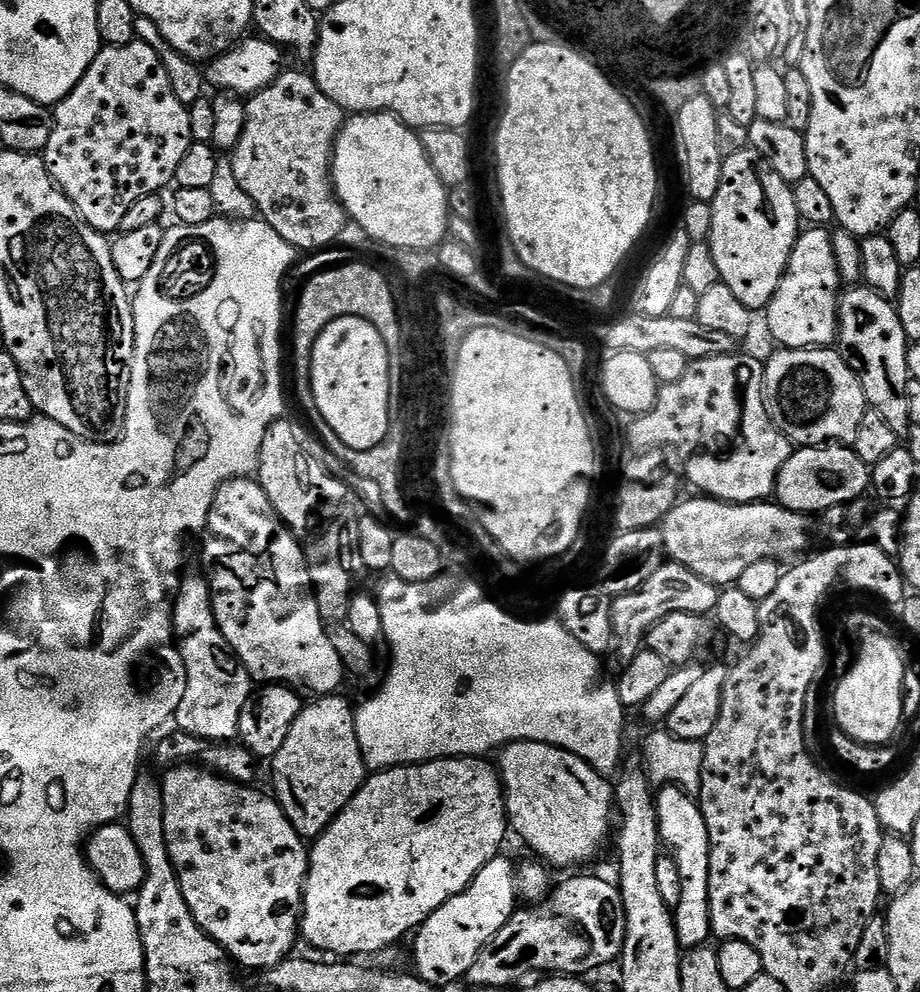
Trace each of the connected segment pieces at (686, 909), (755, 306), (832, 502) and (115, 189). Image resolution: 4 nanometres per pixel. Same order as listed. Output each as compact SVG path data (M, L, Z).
M666 784L659 789L656 796L656 813L660 819L660 839L663 847L676 857L676 865L682 874L682 898L680 905L674 909L676 933L684 946L704 946L712 936L710 922L710 838L706 830L706 818L702 818L697 797L689 794L676 784Z
M745 146L742 151L724 157L718 194L710 203L712 206L710 243L714 263L718 265L720 283L730 286L730 290L742 302L742 306L753 310L767 309L788 270L790 254L802 231L798 206L794 206L792 185L778 178L774 166L770 166L770 162L762 158L762 154L755 152L751 146Z
M797 447L778 474L774 496L784 508L805 514L822 514L827 508L861 499L869 488L870 465L858 458L855 447Z
M134 39L126 46L101 47L78 86L55 105L54 130L42 153L48 173L87 224L105 234L115 233L126 210L138 198L163 193L163 188L175 181L178 166L194 142L188 109L189 105L178 102L178 94L170 86L170 74L150 46Z

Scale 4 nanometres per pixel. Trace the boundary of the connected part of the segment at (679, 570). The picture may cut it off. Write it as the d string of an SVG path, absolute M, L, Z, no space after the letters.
M666 562L640 587L640 591L618 596L612 600L611 620L613 639L617 643L634 643L641 645L649 628L660 620L667 618L669 612L692 612L694 615L708 616L715 613L716 603L721 589L717 585L706 582L706 578L698 578L694 570L681 564Z

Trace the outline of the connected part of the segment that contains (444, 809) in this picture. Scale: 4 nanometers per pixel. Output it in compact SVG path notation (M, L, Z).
M433 758L420 763L376 770L365 779L354 798L339 812L321 836L315 837L308 857L308 877L304 879L304 899L300 932L320 952L333 952L336 958L368 958L371 952L384 952L404 935L415 933L421 924L450 898L465 892L472 880L494 857L501 855L504 835L509 835L508 810L504 806L504 786L500 773L484 758Z

